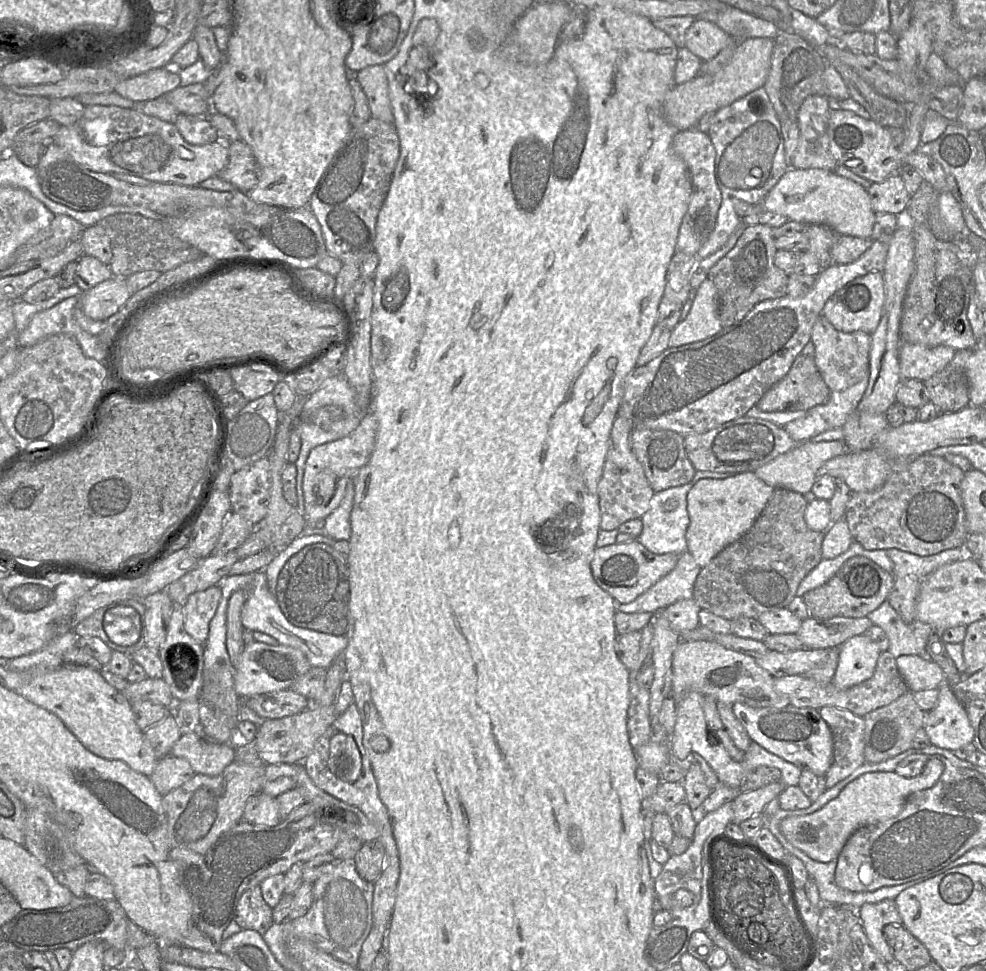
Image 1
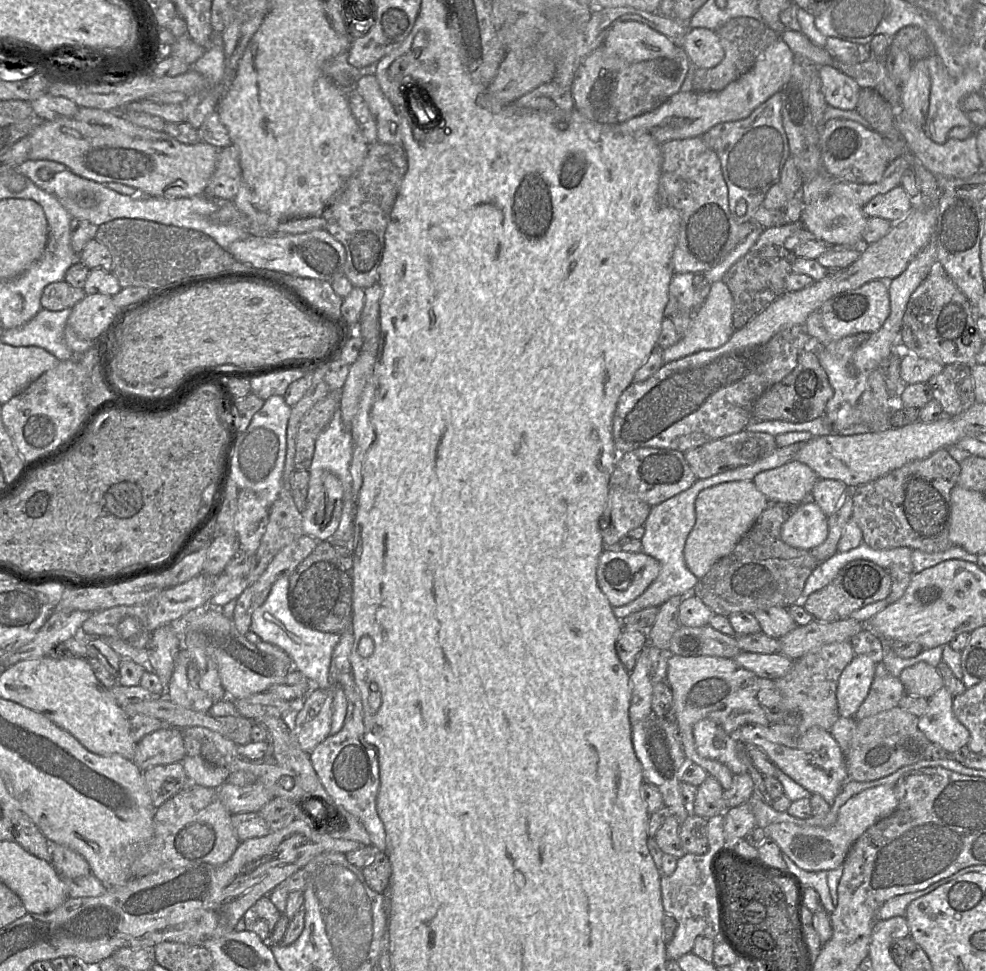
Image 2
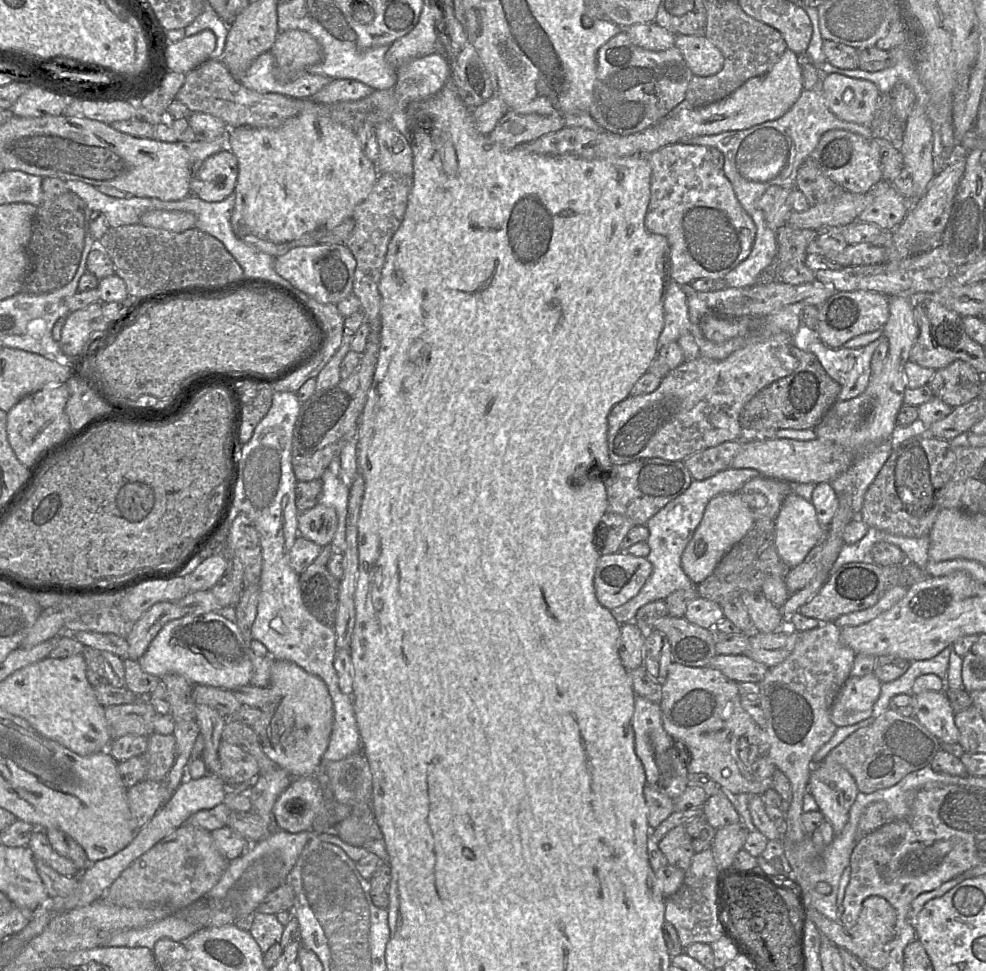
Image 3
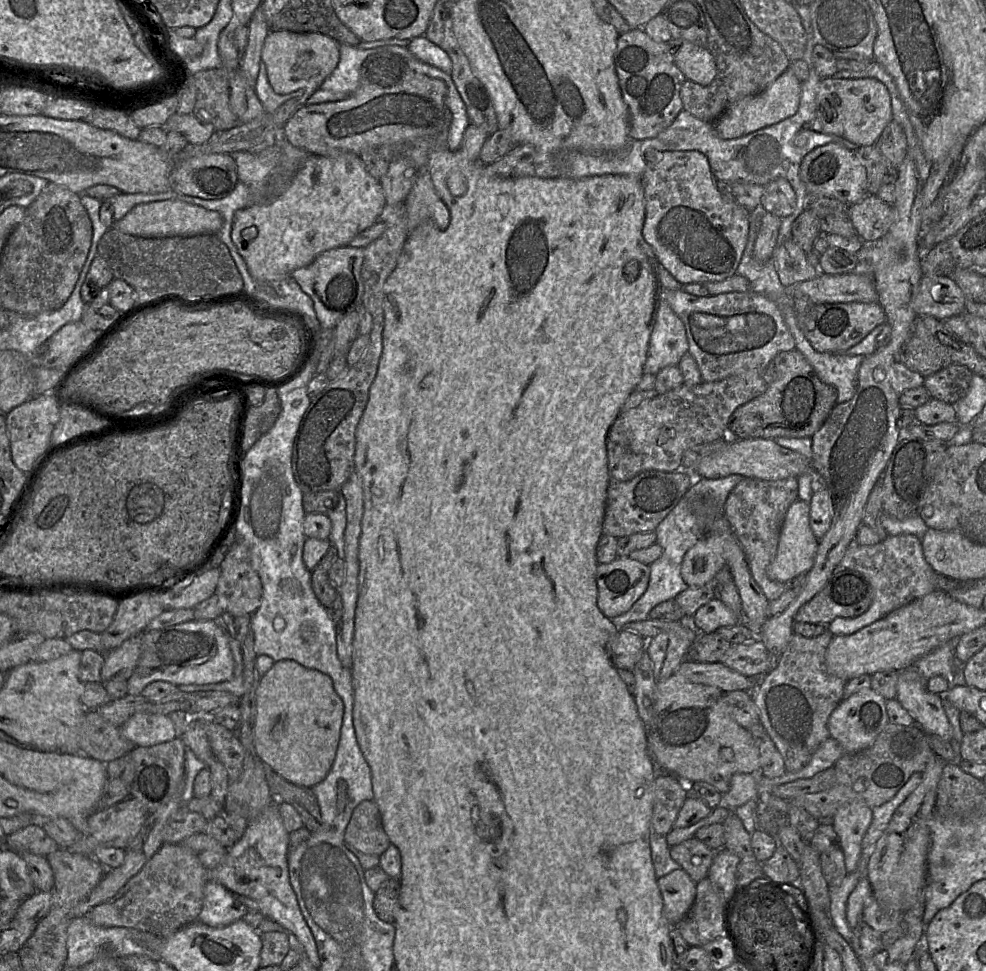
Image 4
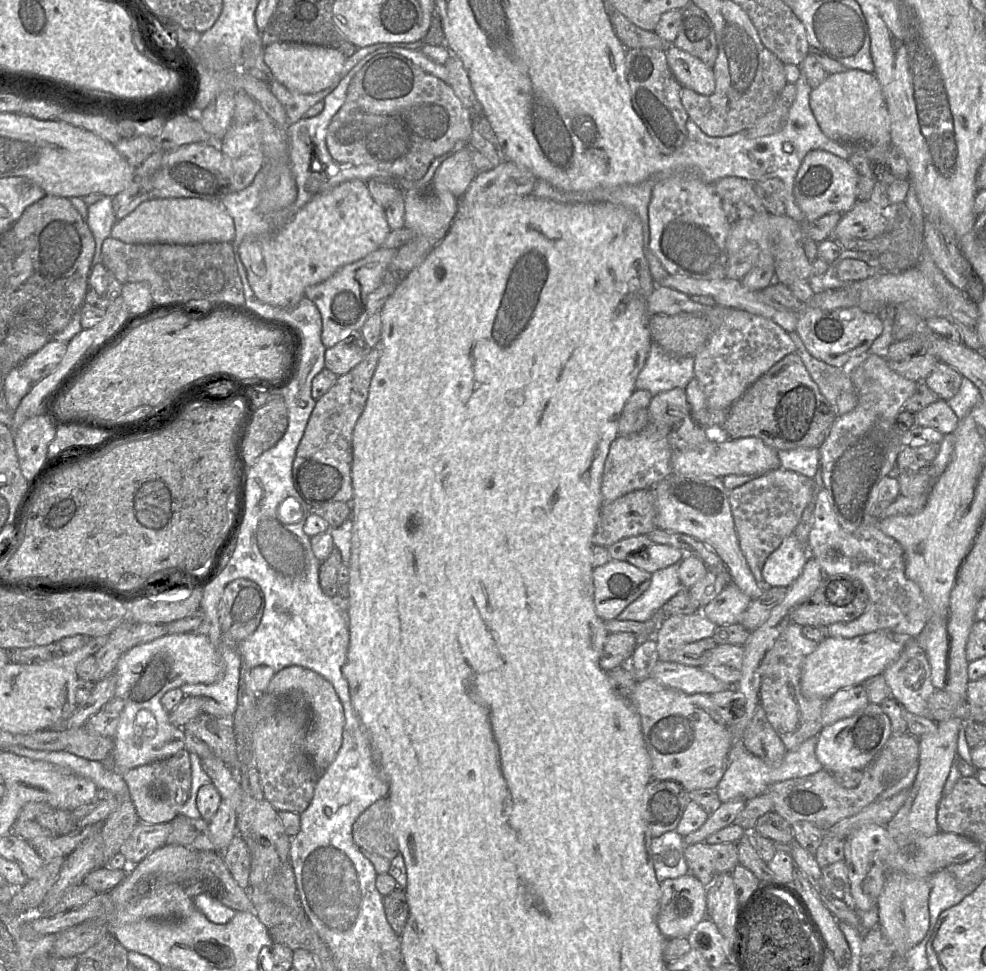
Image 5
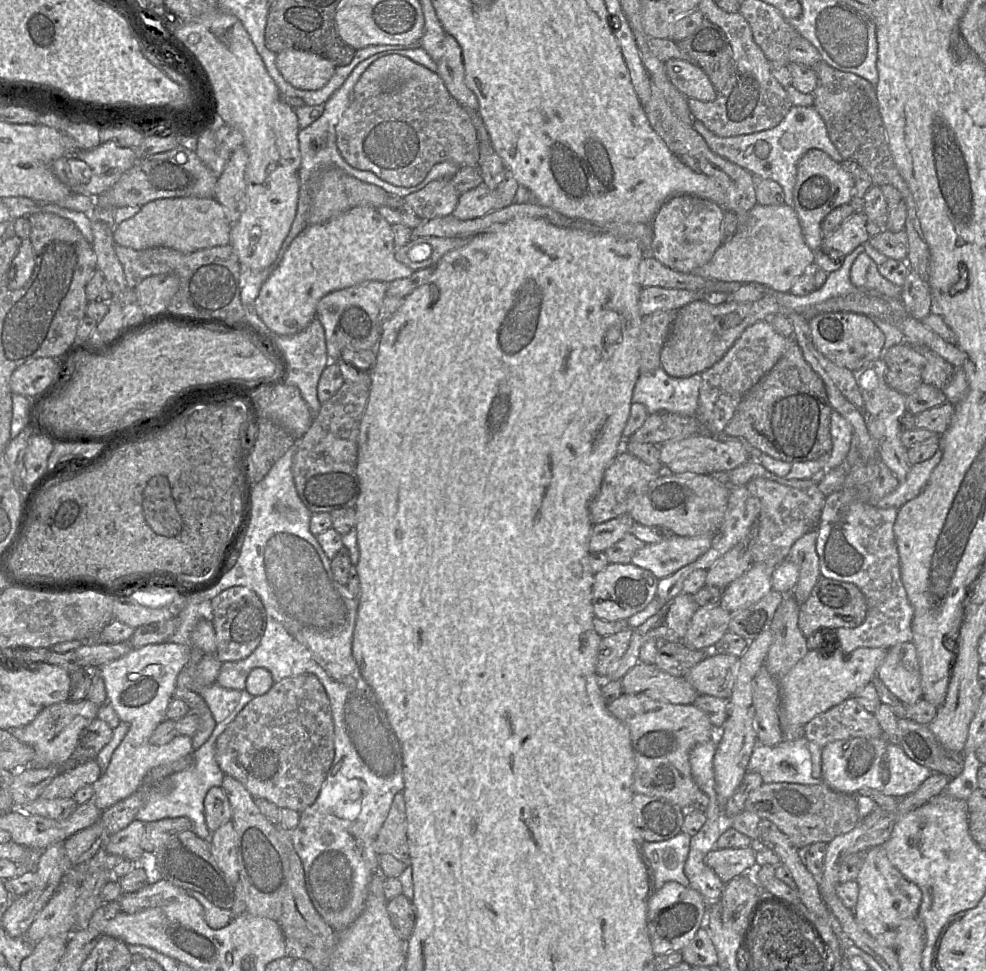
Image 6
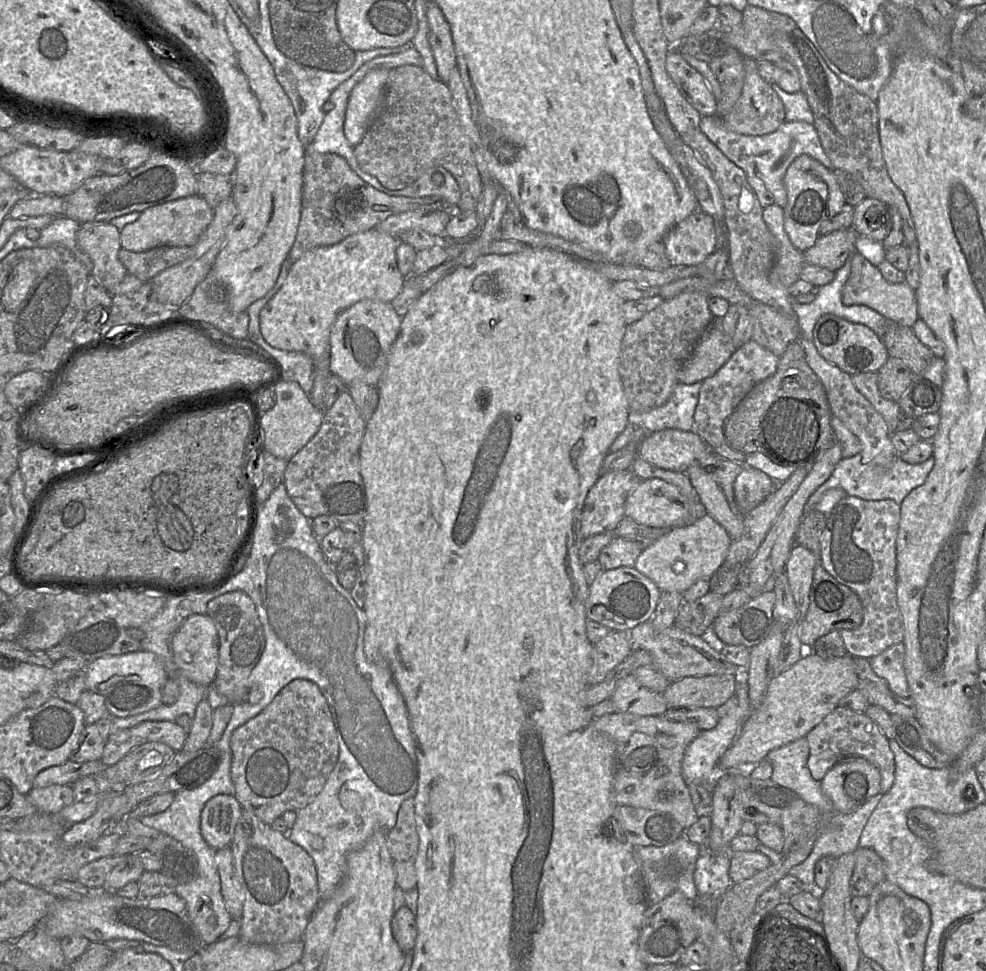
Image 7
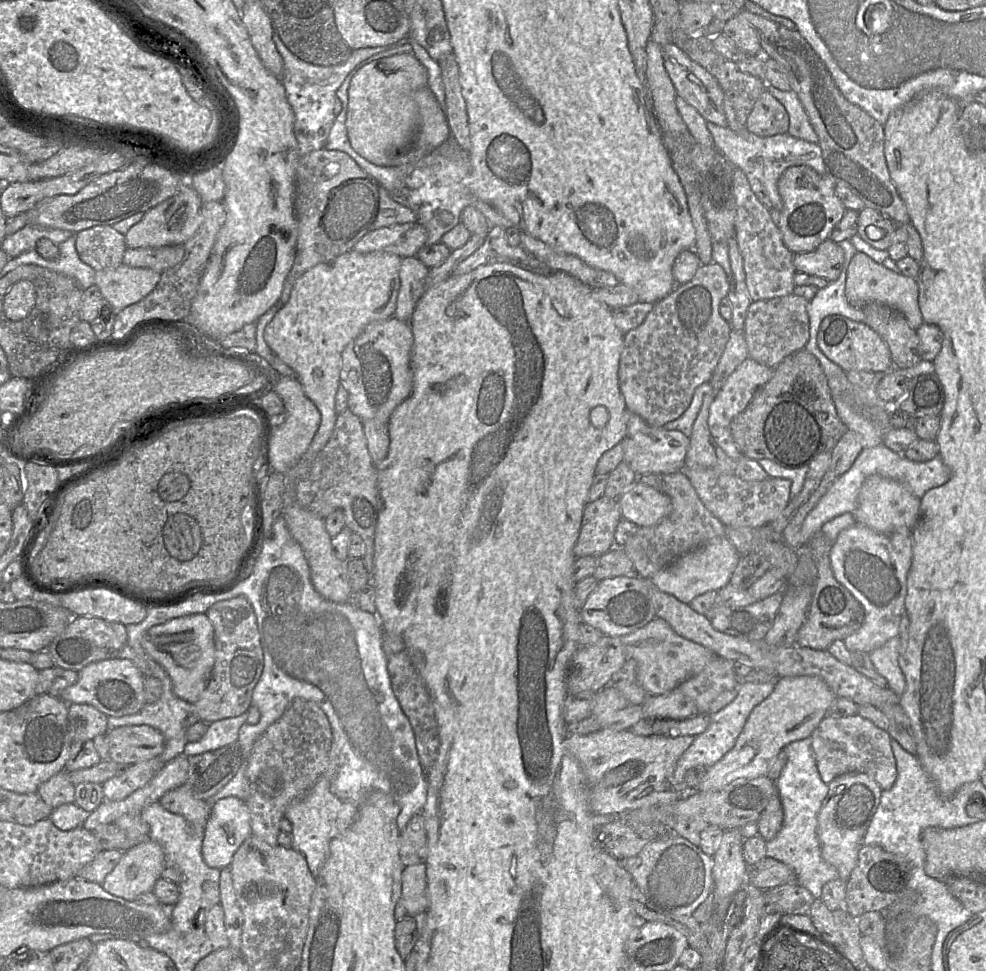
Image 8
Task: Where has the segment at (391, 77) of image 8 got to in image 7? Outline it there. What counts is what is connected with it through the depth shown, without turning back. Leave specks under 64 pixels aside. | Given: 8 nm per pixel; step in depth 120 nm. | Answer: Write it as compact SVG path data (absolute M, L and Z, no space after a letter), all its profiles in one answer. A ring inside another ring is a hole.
M376 68L369 71L350 93L344 134L352 147L362 141L371 122L381 110L390 70Z

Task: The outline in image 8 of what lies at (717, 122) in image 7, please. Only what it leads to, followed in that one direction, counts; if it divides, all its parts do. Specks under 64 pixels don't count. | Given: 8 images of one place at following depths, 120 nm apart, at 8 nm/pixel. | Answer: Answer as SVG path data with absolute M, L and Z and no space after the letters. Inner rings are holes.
M707 121L706 127L713 138L714 147L735 167L743 170L747 177L757 178L766 188L772 207L778 210L783 205L778 191L778 180L787 168L806 165L821 175L826 174L826 165L818 143L793 137L788 132L774 136L760 137L748 130L735 132L728 126L722 127L709 121Z

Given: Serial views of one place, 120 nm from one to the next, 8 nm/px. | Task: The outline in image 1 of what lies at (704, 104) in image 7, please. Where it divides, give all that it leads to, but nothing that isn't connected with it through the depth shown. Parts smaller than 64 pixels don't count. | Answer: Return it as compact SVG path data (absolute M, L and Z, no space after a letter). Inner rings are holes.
M695 19L686 33L686 47L703 62L715 58L734 39L715 23Z

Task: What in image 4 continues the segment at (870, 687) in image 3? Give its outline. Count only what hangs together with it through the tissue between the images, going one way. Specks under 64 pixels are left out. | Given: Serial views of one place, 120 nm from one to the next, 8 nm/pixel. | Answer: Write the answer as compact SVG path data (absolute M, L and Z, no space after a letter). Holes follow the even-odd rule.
M869 688L843 699L831 713L827 726L830 737L837 740L844 754L853 754L869 748L888 725L886 699Z

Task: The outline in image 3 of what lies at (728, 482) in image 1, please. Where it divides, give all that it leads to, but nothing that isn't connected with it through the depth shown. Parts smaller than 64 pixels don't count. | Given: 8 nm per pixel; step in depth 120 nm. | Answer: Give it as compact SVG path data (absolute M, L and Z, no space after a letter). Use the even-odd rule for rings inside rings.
M725 493L712 498L705 509L702 521L682 554L681 567L684 573L695 585L703 582L754 524L752 511L739 493Z

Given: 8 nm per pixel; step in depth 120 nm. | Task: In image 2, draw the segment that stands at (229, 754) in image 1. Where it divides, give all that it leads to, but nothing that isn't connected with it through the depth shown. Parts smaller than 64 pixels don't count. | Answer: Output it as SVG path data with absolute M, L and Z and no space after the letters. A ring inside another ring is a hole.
M185 755L181 763L191 784L216 789L223 786L230 776L226 768L213 765L202 756Z

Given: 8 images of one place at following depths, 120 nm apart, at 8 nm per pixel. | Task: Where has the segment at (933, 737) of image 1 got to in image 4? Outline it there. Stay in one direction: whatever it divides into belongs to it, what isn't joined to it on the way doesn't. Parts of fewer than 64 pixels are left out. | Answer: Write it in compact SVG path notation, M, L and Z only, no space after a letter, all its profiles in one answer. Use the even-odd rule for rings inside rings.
M914 665L899 672L896 699L927 734L954 739L942 696L928 690L926 679Z

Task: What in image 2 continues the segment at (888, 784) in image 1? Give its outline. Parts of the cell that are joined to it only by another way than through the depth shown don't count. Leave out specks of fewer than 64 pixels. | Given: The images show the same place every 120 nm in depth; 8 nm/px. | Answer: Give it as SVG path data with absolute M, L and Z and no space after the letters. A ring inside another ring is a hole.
M880 785L851 797L841 806L836 822L830 827L800 826L782 822L772 823L764 830L799 868L814 872L829 871L843 865L857 839L871 826L891 816L897 807L898 799L894 787Z

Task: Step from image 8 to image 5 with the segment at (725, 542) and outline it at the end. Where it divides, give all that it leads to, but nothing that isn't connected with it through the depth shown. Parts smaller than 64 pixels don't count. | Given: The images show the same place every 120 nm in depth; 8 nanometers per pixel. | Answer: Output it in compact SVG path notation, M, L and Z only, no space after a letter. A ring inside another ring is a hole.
M653 543L629 554L625 561L652 574L682 561L684 556L685 552L679 548Z

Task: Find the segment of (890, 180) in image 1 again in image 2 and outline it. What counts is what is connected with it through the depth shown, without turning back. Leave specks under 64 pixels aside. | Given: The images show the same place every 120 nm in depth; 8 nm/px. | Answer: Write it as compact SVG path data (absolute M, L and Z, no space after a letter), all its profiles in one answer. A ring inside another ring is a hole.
M899 184L890 191L875 196L863 207L863 212L867 218L879 217L896 223L904 218L913 206L913 199Z

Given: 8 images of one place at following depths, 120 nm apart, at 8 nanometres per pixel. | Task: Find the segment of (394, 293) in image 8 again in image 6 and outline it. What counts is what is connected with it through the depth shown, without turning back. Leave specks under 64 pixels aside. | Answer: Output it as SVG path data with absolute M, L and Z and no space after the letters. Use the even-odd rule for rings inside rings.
M370 206L355 207L325 223L306 226L261 286L256 314L277 335L297 334L316 318L317 304L325 295L366 281L389 284L412 275L414 271L395 258L395 250L391 225Z

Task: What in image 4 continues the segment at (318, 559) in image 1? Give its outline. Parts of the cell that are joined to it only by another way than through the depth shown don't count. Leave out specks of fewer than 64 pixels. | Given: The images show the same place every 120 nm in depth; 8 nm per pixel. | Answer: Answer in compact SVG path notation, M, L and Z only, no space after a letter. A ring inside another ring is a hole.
M330 546L318 565L311 571L311 586L315 596L327 610L333 608L337 589L329 579L329 570L332 564L338 559L337 549Z

